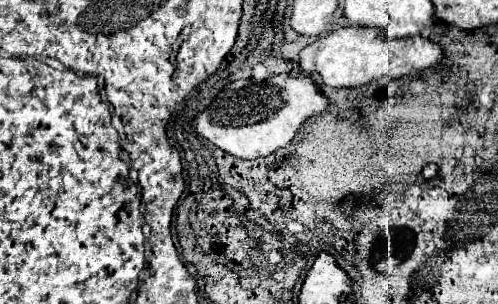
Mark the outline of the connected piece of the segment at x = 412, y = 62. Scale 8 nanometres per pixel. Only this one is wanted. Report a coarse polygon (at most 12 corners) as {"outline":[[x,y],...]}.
{"outline":[[337,27],[299,53],[329,87],[441,65],[429,39]]}

